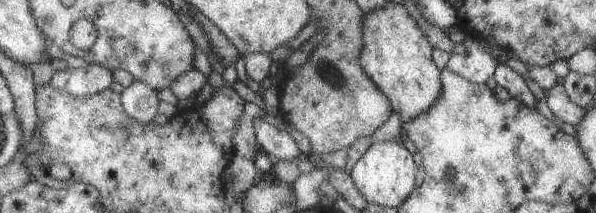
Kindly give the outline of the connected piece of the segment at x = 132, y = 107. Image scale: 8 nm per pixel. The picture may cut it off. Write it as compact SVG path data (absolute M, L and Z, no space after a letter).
M135 80L130 87L123 90L123 103L126 111L140 123L150 123L158 115L158 90L144 81Z

